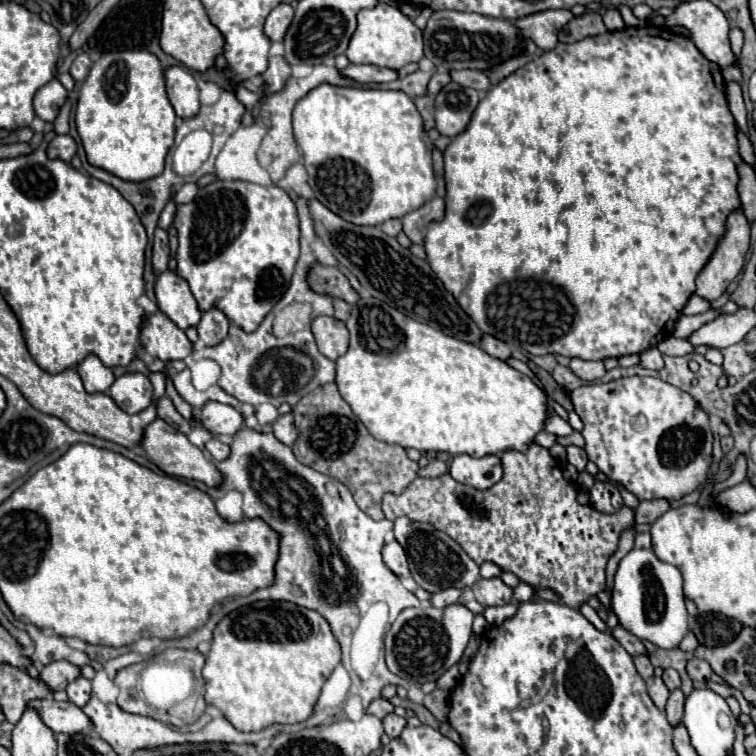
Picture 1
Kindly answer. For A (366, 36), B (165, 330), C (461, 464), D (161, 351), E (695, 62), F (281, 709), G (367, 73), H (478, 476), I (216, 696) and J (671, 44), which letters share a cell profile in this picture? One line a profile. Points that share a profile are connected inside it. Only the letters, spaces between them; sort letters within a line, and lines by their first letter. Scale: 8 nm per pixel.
A
B D
C H
E J
F I
G

